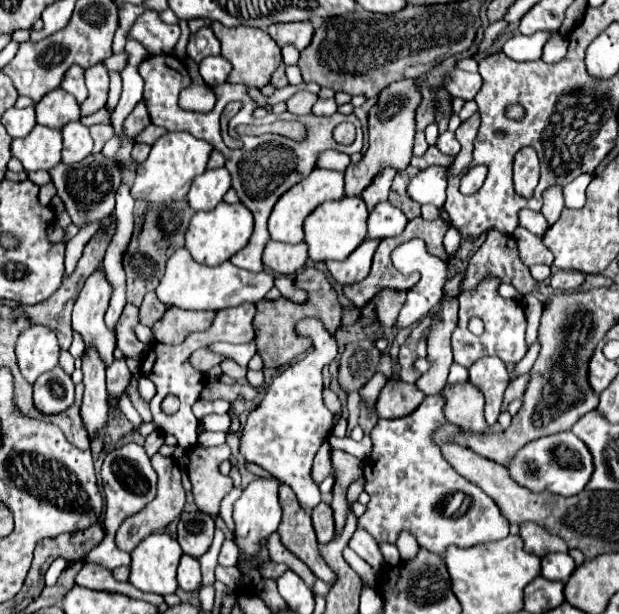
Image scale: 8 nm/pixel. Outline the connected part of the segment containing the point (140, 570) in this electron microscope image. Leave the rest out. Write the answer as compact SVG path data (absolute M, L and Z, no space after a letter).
M152 533L132 551L130 583L146 593L168 595L178 589L176 569L182 549L168 533Z

